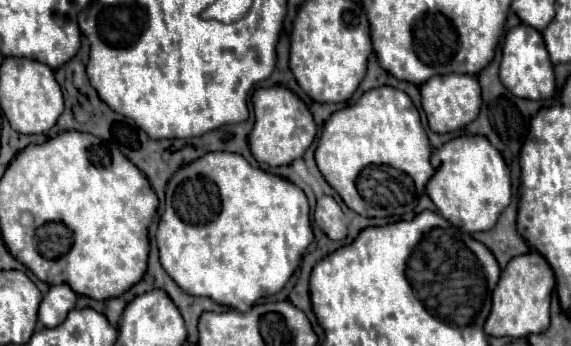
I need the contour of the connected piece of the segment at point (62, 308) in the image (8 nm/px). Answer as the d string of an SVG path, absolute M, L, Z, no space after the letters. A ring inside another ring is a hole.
M67 284L51 286L39 306L39 322L45 328L55 328L75 308L75 302L77 294Z

